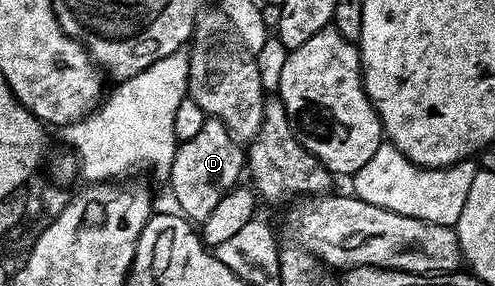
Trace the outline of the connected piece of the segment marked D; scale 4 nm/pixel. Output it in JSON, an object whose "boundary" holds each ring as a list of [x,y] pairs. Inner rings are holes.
{"boundary":[[[206,118],[200,133],[192,141],[178,144],[174,160],[170,166],[168,186],[178,202],[177,210],[185,215],[191,224],[200,225],[220,205],[220,201],[233,191],[238,179],[244,175],[248,155],[230,130],[219,119]],[[238,179],[238,180],[237,180]]]}

